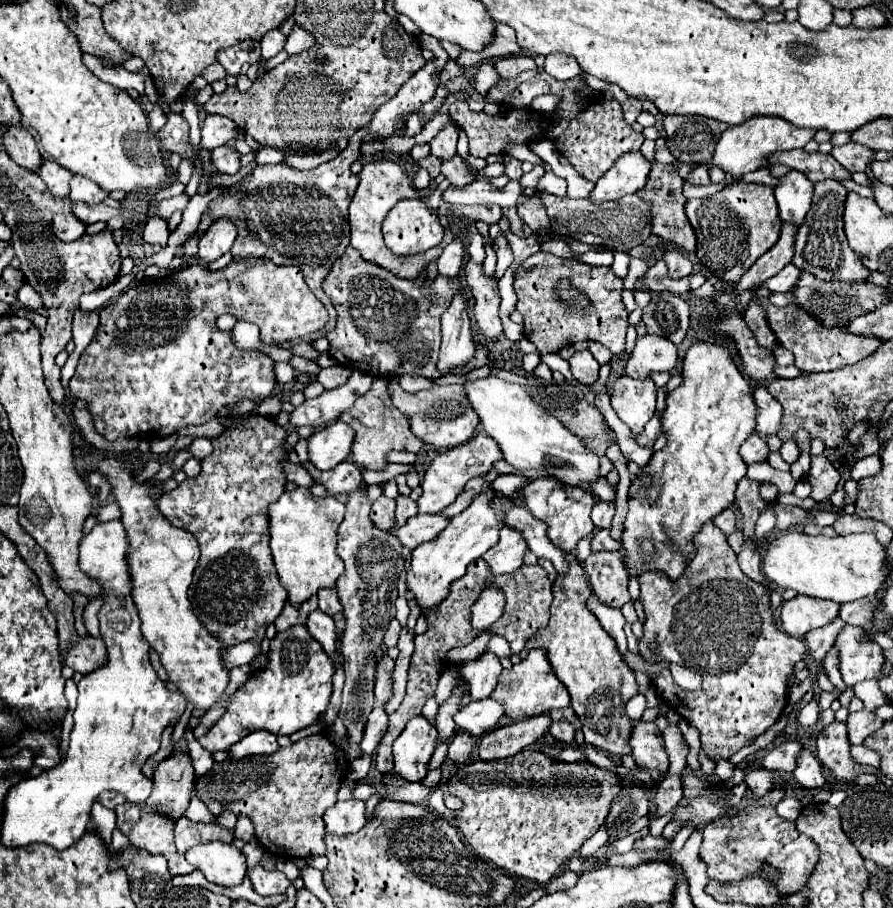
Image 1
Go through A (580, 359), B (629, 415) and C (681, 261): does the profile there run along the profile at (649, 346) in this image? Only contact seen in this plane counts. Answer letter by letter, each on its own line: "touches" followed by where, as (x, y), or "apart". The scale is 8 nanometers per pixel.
A: apart
B: touches (636, 378)
C: apart

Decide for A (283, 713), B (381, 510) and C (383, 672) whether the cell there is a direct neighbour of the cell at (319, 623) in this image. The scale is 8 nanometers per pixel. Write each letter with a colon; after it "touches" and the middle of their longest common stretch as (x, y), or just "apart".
A: touches (320, 646)
B: apart
C: apart

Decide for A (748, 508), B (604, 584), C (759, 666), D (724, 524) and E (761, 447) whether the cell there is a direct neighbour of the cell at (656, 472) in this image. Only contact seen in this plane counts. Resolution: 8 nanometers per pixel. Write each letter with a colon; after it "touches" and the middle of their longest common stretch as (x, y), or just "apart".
A: touches (736, 489)
B: touches (626, 569)
C: touches (686, 565)
D: touches (722, 510)
E: touches (740, 447)

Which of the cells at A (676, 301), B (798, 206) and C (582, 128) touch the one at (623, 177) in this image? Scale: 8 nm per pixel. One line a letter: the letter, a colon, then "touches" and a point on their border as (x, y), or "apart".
A: apart
B: apart
C: touches (615, 162)

